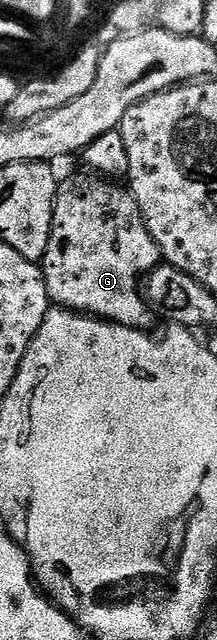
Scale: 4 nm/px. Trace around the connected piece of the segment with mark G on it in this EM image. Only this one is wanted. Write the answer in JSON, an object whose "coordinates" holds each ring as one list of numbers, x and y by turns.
{"coordinates":[[98,173,86,174,75,175,64,183,62,180,55,192,49,249,41,261,50,302,69,311,105,319,109,323,140,329,150,328,152,308,141,294,141,280,154,267,160,266,157,241,153,241,137,201,126,186,118,187,115,184,118,182]]}

